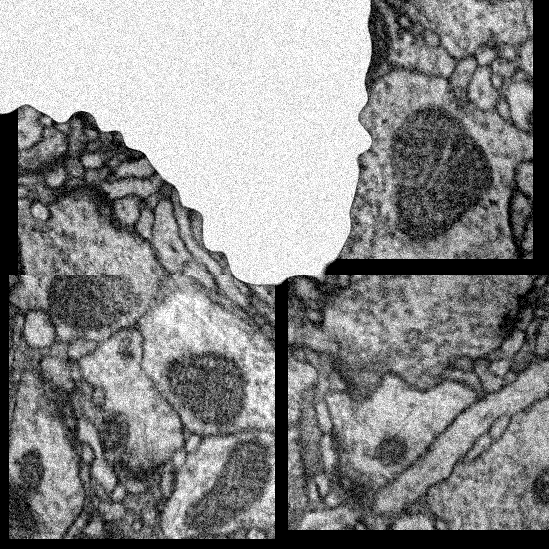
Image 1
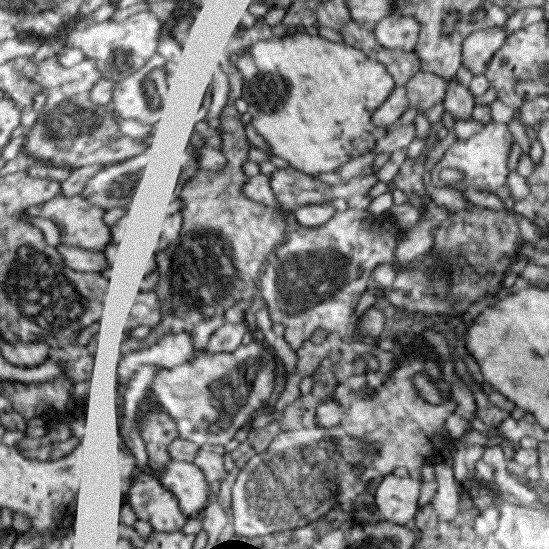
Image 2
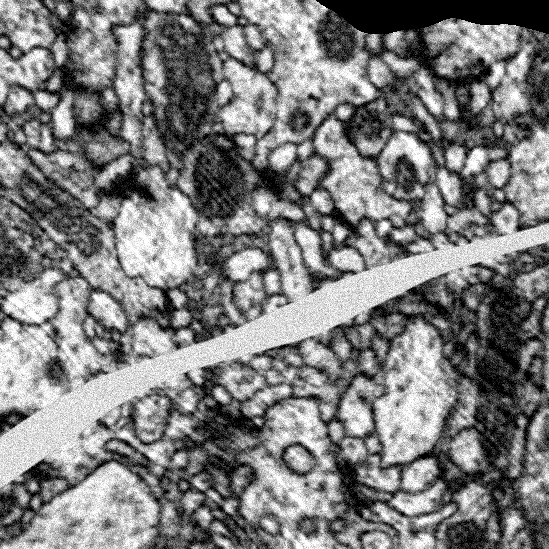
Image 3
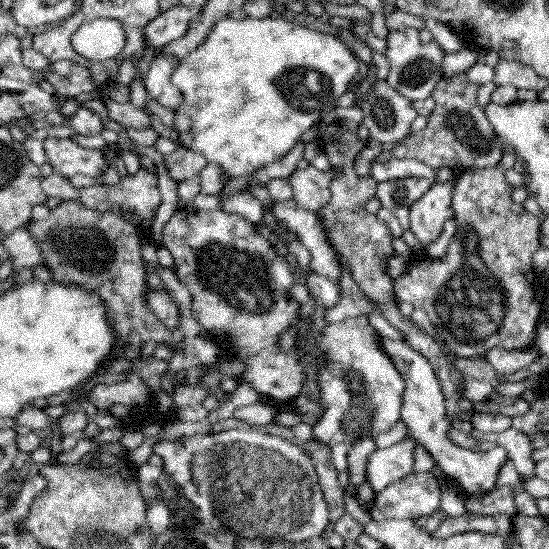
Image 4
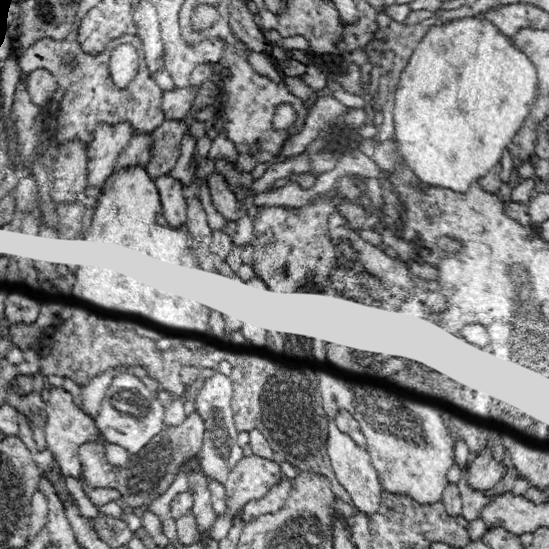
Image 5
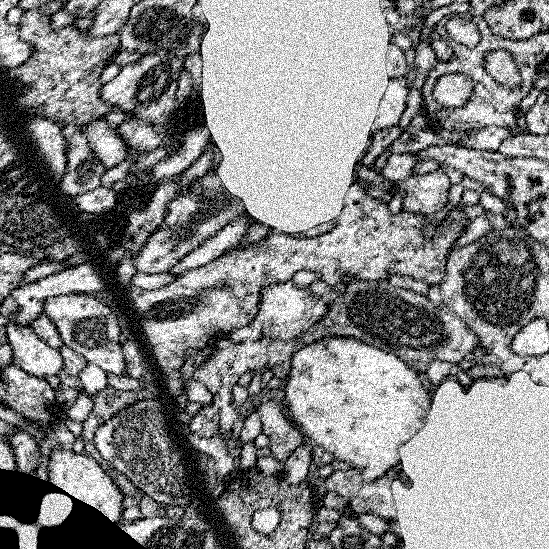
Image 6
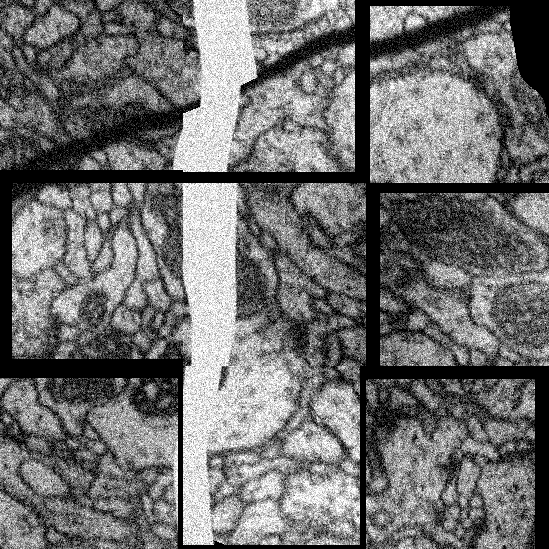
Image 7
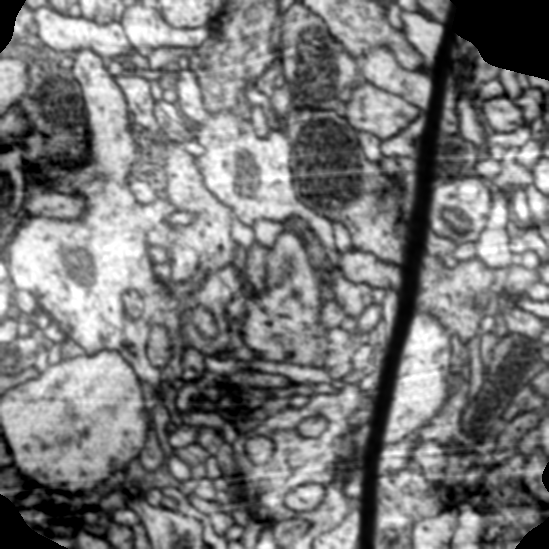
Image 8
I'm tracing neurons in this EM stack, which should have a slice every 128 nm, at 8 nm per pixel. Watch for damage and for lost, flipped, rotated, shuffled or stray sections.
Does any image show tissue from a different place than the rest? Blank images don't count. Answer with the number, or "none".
1

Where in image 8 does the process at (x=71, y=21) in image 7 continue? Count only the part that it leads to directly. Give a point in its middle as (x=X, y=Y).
(x=57, y=32)

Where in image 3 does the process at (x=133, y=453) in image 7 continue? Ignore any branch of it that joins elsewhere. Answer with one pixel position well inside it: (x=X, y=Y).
(x=417, y=400)

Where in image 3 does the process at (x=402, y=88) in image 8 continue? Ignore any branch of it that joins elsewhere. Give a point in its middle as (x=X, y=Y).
(x=234, y=45)

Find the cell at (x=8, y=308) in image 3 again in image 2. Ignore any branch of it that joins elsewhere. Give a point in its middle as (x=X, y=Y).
(x=398, y=498)

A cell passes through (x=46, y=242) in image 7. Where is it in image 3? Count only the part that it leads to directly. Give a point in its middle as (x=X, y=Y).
(x=242, y=114)

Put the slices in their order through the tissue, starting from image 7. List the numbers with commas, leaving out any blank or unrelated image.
7, 6, 4, 2, 5, 8, 3

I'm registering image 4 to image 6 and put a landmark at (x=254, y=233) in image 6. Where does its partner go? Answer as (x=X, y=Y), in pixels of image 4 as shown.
(x=229, y=216)

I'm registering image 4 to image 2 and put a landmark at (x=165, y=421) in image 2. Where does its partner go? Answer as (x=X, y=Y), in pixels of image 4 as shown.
(x=399, y=407)

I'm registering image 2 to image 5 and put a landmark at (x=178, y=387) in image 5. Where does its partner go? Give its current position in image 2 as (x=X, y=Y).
(x=207, y=124)

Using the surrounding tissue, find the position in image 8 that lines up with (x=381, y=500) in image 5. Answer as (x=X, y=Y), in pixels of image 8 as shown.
(x=251, y=82)

